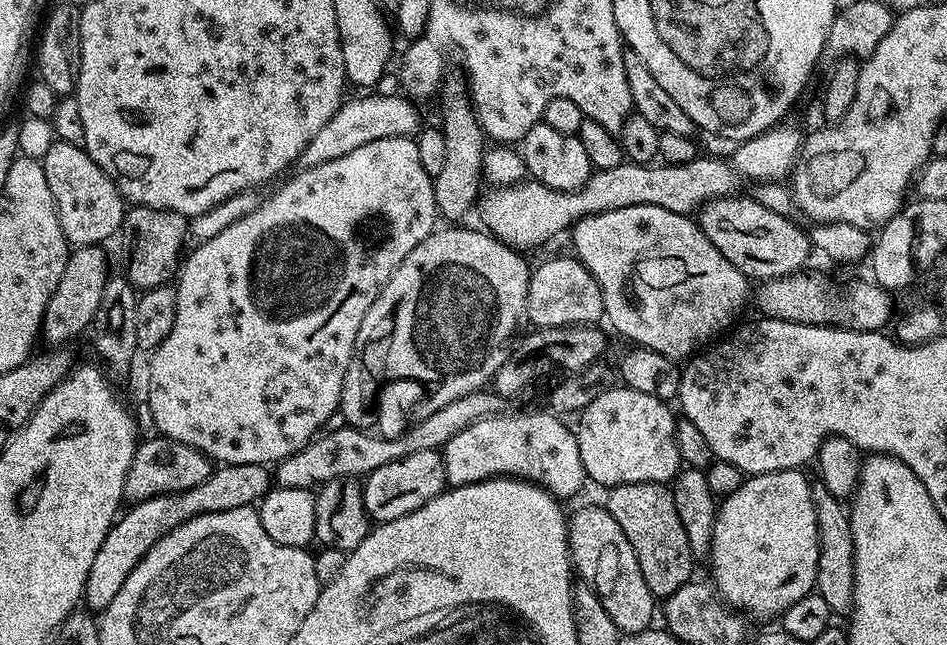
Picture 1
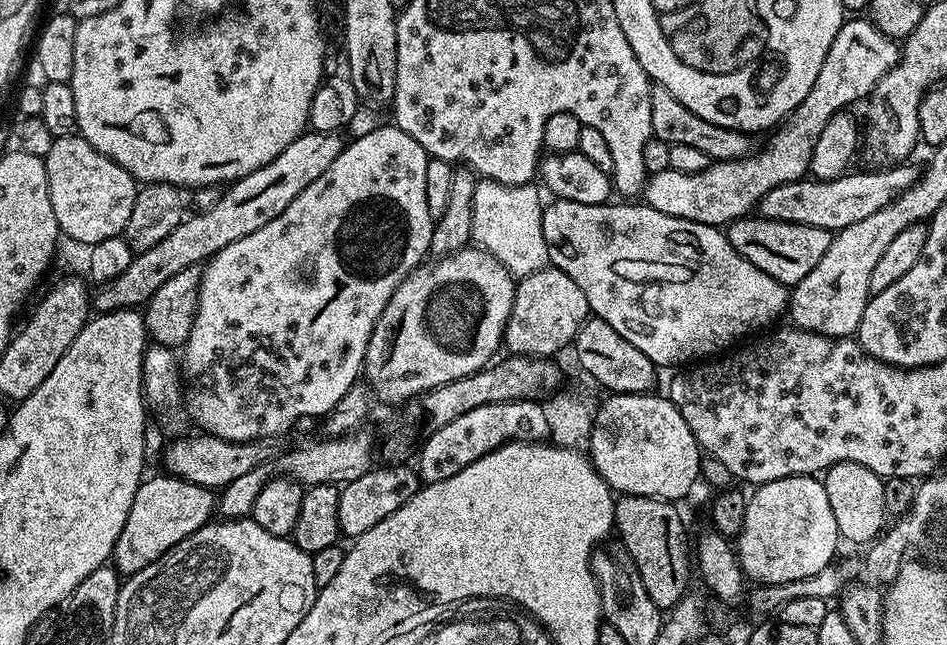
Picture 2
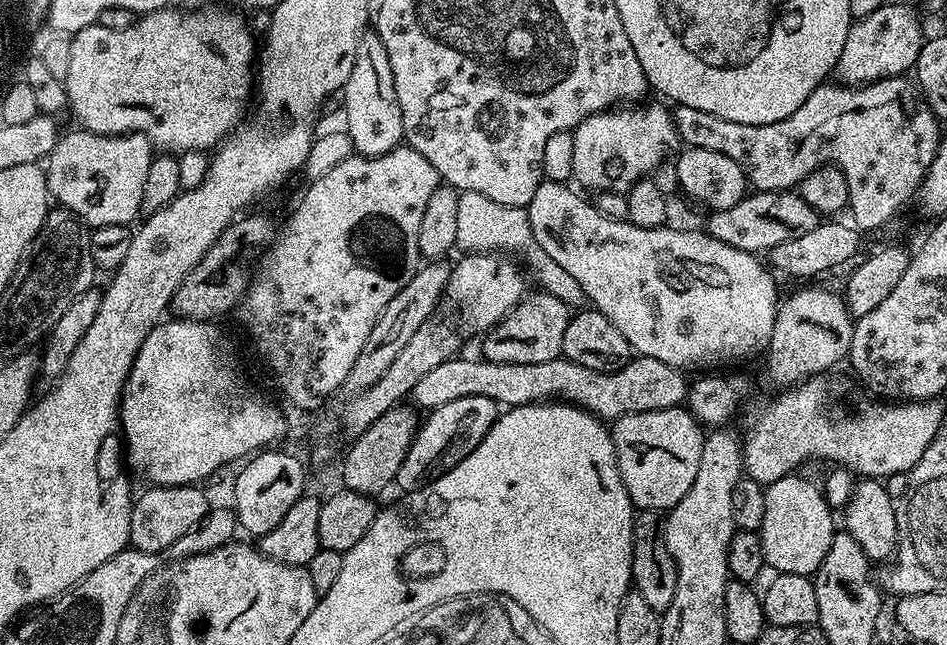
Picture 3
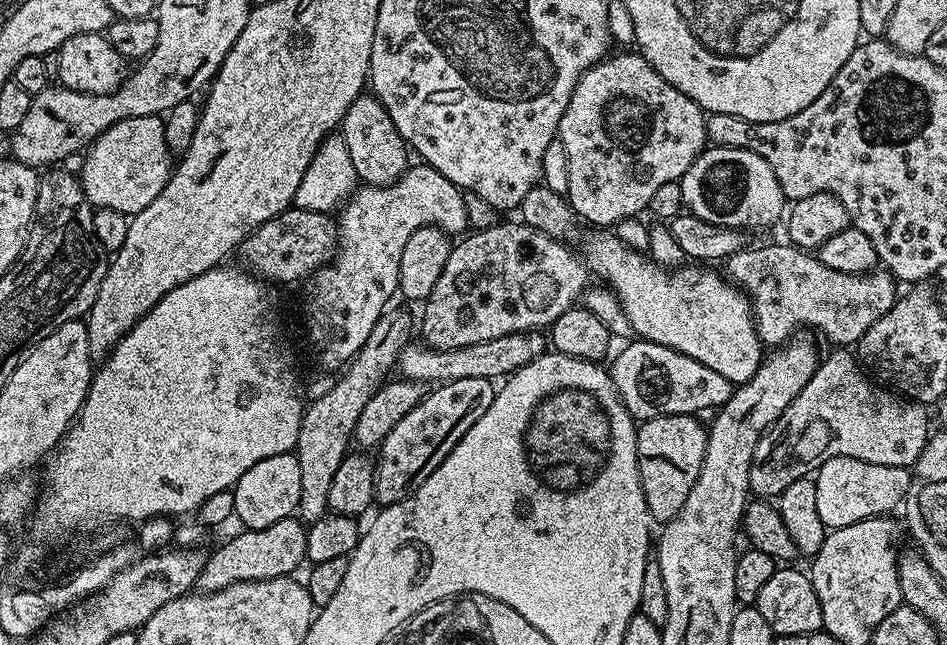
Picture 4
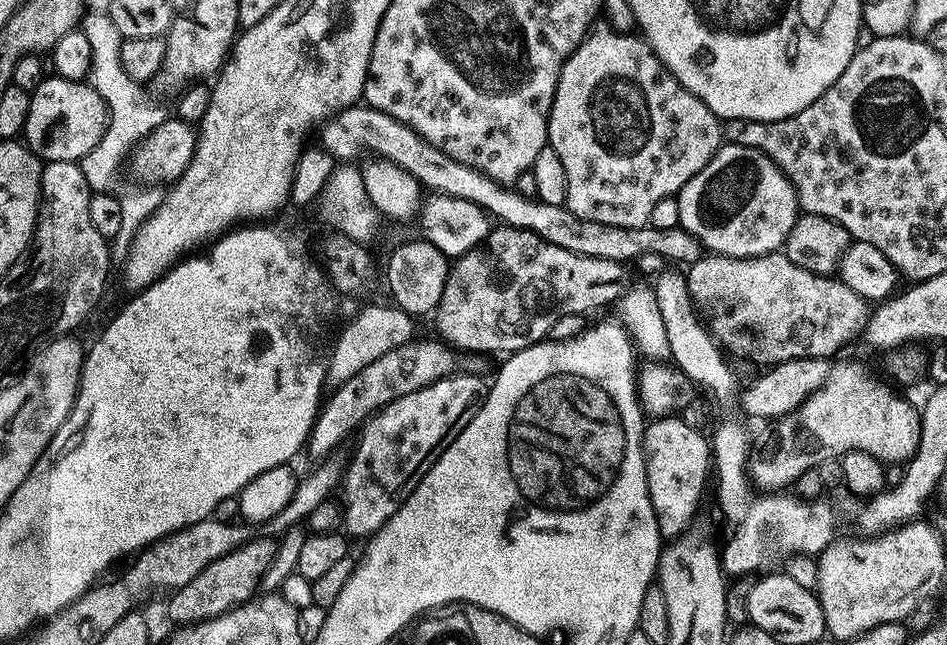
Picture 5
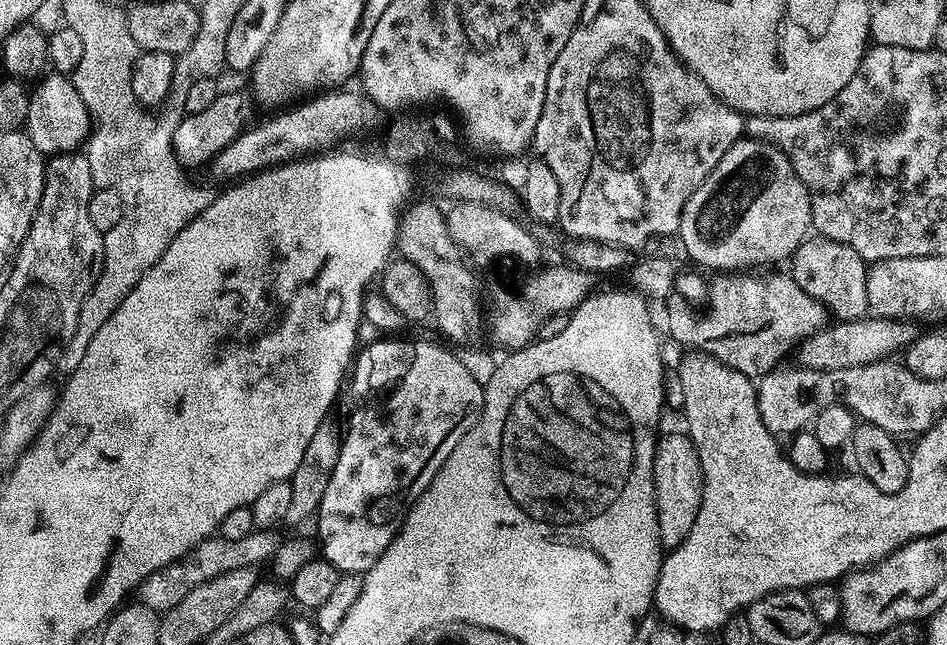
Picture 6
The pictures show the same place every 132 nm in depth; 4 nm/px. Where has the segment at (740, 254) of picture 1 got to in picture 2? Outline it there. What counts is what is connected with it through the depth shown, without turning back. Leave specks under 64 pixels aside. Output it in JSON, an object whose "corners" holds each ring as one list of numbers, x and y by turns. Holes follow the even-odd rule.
{"corners":[[749,214,742,220,733,220,727,225,726,235,730,246,746,258,746,262,754,262,759,270,768,274,778,282,794,286,818,266,822,254,830,250,833,233,822,230,818,226,802,226,790,222,765,220,756,214]]}

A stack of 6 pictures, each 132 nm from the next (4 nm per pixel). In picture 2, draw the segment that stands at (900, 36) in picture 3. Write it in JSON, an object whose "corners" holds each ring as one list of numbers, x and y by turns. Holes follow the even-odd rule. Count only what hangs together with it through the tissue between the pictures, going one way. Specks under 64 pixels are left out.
{"corners":[[848,18,845,19,843,26,838,30,838,34,834,38,833,44,830,45,830,51,826,54,826,62,822,62,822,70,818,70,818,78,814,78,814,86,810,90,810,94,806,94,806,98,802,98,802,102,795,108,789,116,783,121,782,126,777,127,775,131,771,133,772,136,768,140,768,145,761,150,760,153,757,151,755,154,749,154,744,156,741,160,718,160,709,163,708,167,695,172,694,174,686,174,685,172,679,172,673,168,662,170,661,173,654,173,649,175,648,182,644,186,642,193,643,203,649,204,654,210,662,210,662,214,670,214,670,218,686,218,690,222,702,222,703,224,711,224,713,226,727,226,732,223,733,220,742,220,745,216,749,215,759,205,760,199,766,194,770,194,770,190,774,190,774,186,782,186,786,182,794,182,795,180,803,180,809,175,808,167,810,166,810,158,814,154,814,142,818,142,818,134,822,134,822,129,826,127,826,122,830,122,830,118,835,112,842,112,851,109,851,104,867,101,868,97,872,95,874,86,878,86,880,79,888,73,894,65,900,60,900,48,898,47,897,41,892,40,886,34,882,32,872,23,871,19,868,18]]}

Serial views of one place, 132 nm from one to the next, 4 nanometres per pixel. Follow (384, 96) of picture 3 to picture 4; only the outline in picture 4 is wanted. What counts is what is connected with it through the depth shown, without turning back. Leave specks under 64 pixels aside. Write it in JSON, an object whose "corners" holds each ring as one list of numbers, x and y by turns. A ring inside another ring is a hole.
{"corners":[[361,94,352,103,350,110,346,110,338,132,344,137,346,147,350,150,358,180,367,187,390,186,408,171,410,149,404,143,402,134,398,134,398,126,394,126,394,118,390,118,386,106,382,106,382,102,375,94]]}

